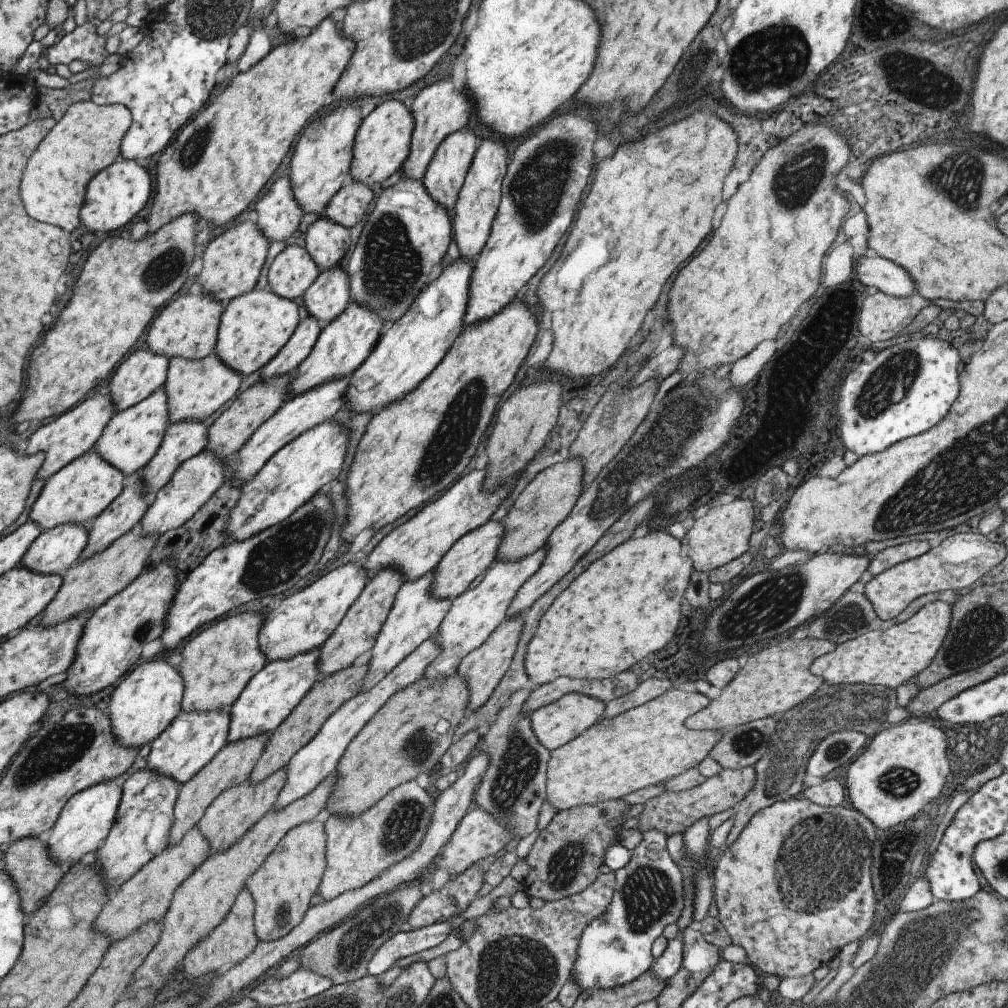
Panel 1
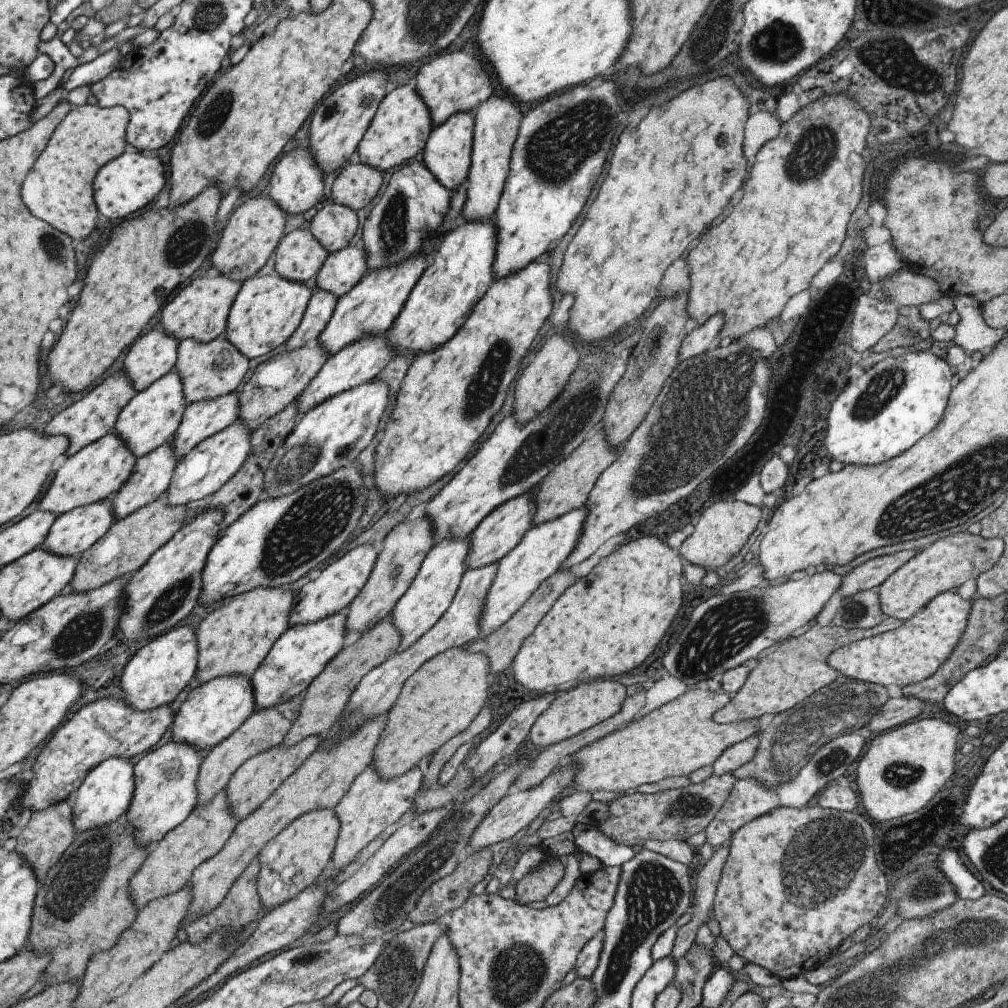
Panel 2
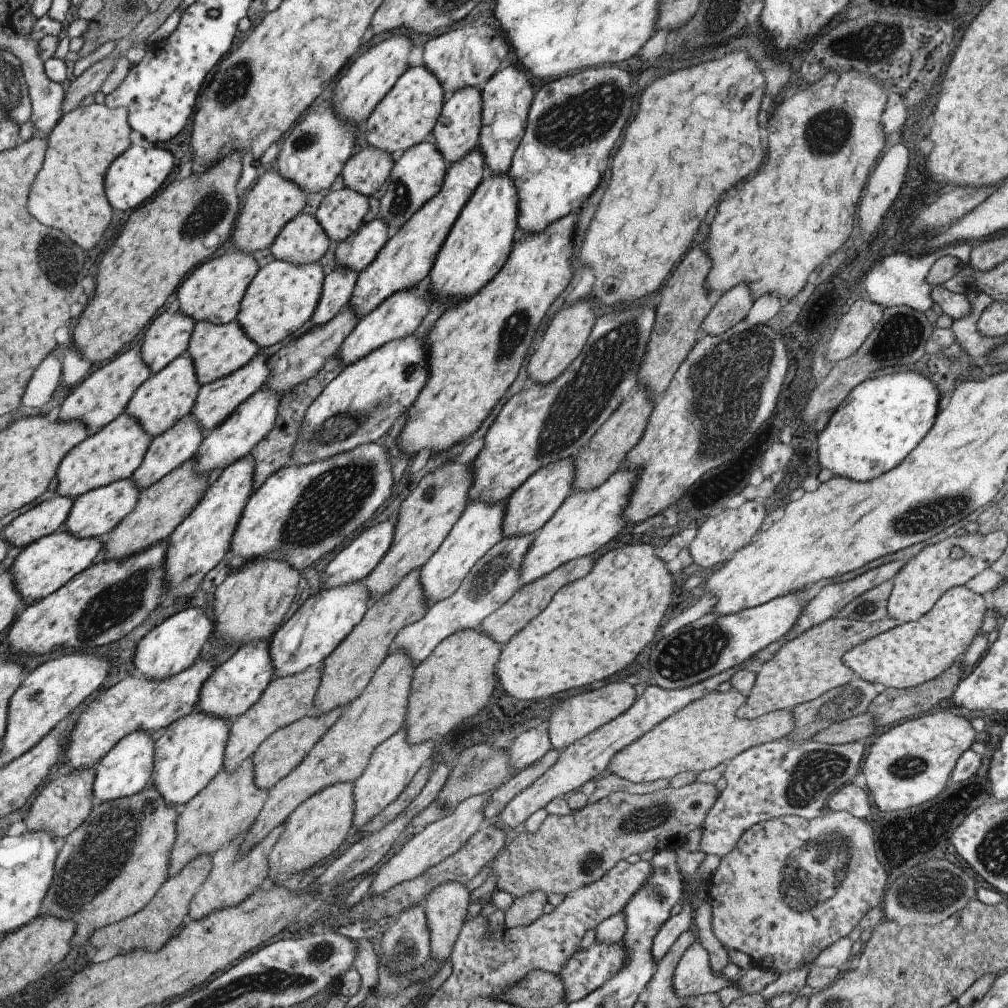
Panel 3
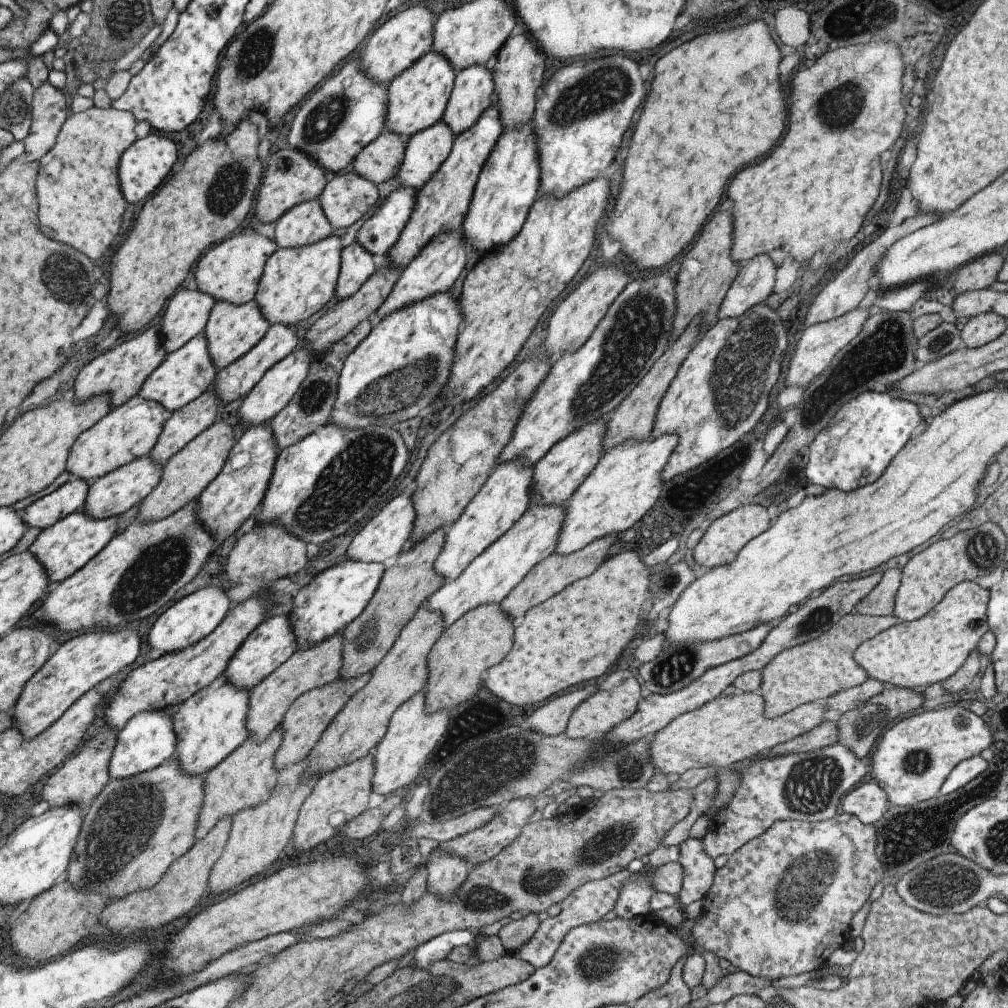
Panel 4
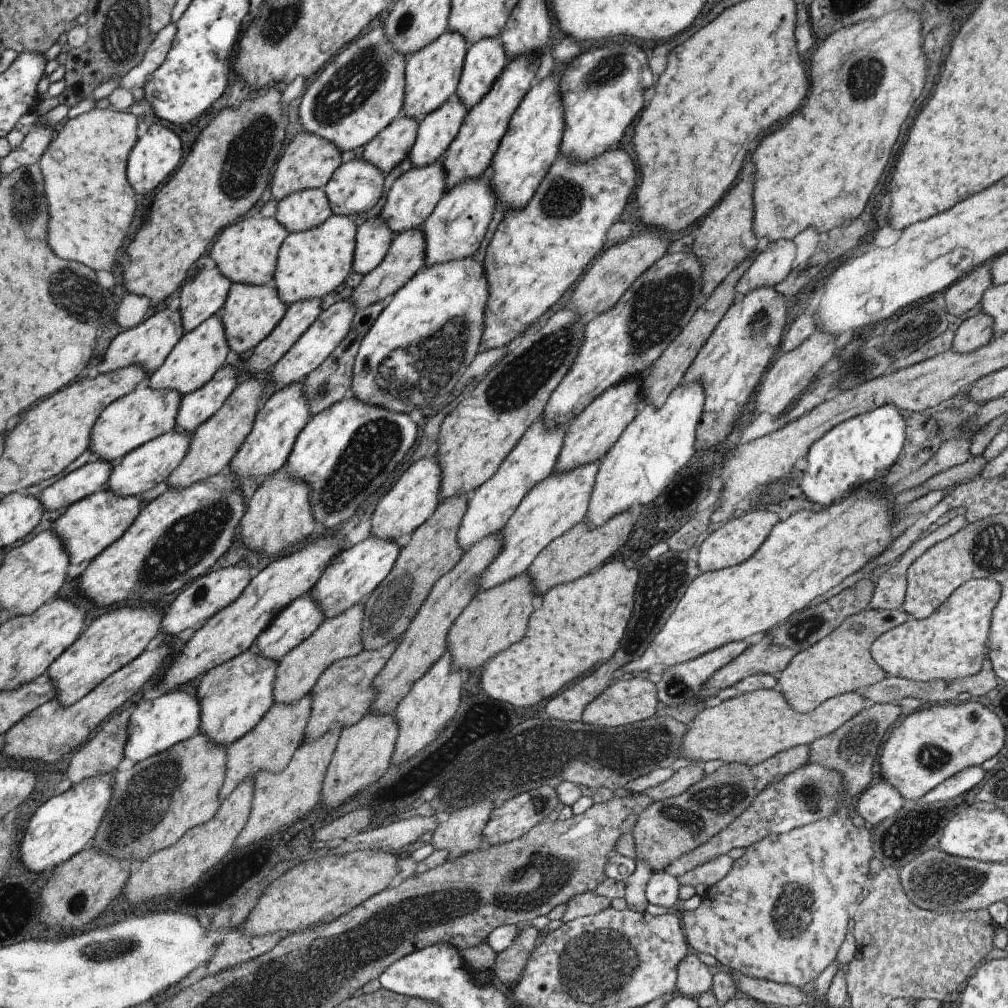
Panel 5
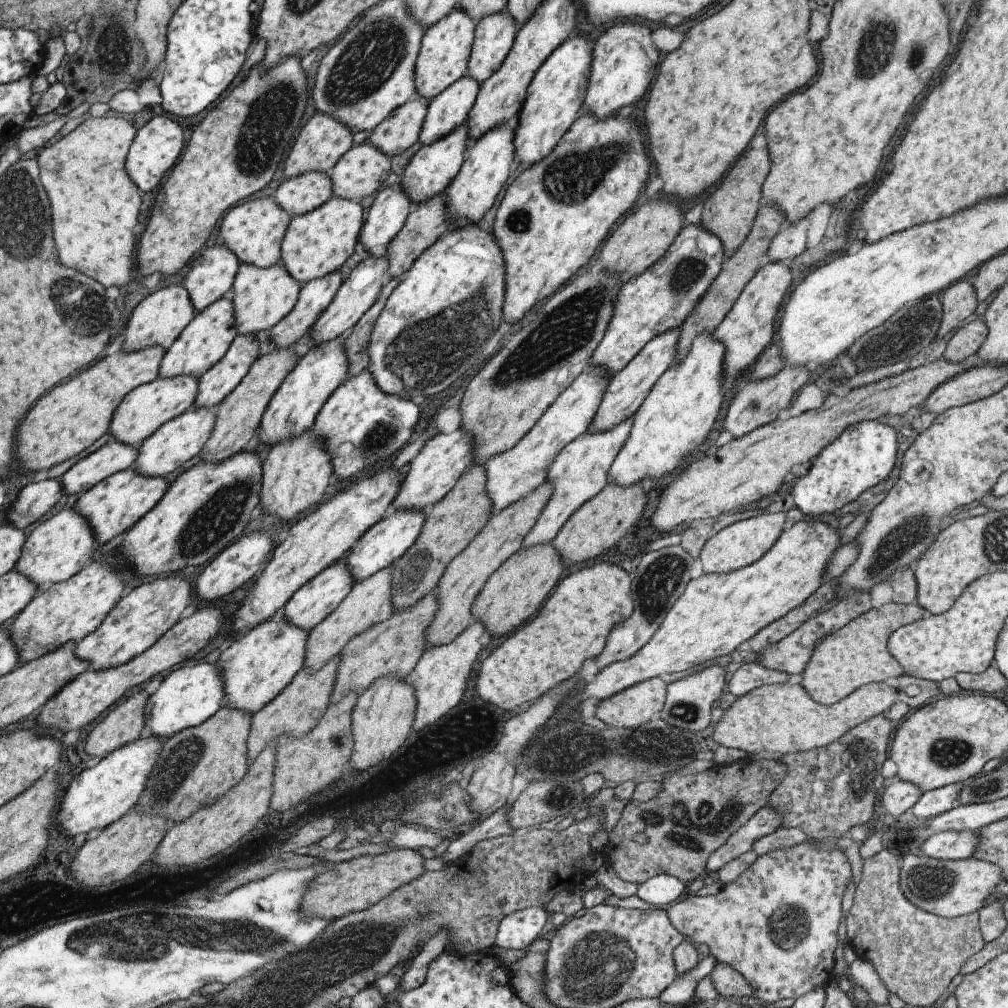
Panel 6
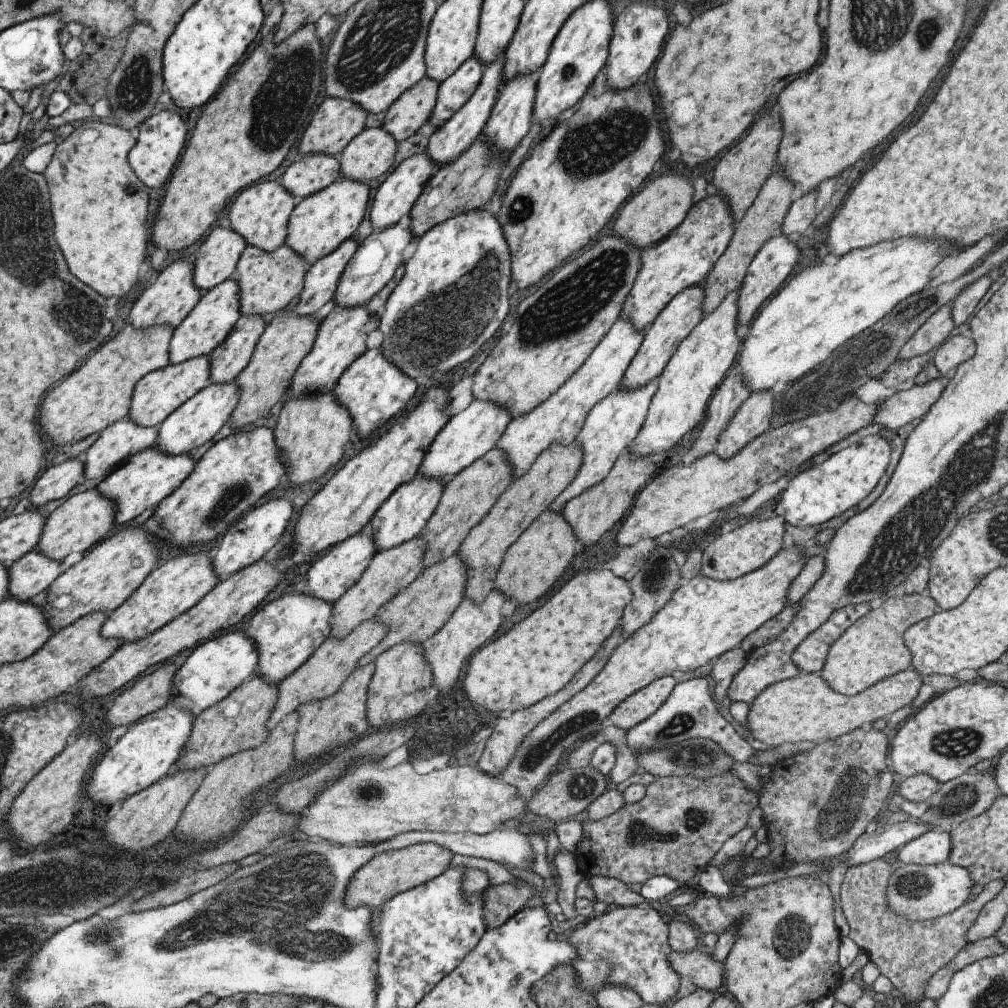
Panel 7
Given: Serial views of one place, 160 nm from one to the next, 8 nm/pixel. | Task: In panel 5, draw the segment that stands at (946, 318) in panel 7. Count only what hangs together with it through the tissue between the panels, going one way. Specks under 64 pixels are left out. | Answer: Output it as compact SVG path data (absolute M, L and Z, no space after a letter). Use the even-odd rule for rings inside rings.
M985 264L976 266L969 274L950 284L943 294L945 310L953 316L961 316L971 310L982 292L992 285L990 268Z

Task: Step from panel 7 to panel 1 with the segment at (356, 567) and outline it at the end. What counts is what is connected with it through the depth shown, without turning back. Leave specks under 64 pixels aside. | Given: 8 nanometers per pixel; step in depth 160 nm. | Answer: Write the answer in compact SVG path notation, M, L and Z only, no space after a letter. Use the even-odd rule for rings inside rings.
M229 707L206 713L180 711L166 730L151 741L144 768L156 775L174 780L179 786L185 784L226 745L228 710Z

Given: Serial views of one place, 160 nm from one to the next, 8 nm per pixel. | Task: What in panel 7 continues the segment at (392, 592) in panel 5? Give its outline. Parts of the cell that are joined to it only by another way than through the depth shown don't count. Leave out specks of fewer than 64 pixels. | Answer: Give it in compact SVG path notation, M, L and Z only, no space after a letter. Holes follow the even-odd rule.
M491 448L445 482L437 508L418 536L421 538L421 542L425 544L423 558L420 562L422 570L449 558L455 550L458 550L458 546L467 536L469 530L487 514L489 508L497 502L497 498L501 496L512 479L513 470L505 462L505 454L499 448Z

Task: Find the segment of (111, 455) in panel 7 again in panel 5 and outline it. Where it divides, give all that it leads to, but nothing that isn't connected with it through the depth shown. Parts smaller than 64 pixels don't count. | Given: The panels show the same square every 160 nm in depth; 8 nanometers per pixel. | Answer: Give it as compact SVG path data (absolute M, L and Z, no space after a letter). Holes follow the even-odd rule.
M92 458L43 489L37 500L45 511L67 508L70 504L101 490L112 468L111 463Z

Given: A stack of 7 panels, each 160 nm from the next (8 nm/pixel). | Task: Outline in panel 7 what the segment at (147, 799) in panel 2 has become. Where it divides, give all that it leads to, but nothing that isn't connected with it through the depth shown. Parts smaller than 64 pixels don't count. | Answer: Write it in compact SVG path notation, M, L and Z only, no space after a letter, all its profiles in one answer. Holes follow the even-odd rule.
M282 594L277 599L265 604L257 610L244 628L243 634L253 640L257 650L257 666L255 675L267 684L275 686L296 670L311 654L321 646L321 642L331 632L331 602L323 602L309 594Z

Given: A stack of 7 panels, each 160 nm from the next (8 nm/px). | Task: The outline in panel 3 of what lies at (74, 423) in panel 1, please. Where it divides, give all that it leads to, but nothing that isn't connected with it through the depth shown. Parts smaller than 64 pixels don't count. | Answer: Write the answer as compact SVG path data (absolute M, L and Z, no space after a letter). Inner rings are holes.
M131 349L115 356L109 362L101 364L69 392L59 407L58 420L61 423L79 421L86 428L88 436L91 436L124 412L128 400L149 375L148 366L140 359L140 352Z

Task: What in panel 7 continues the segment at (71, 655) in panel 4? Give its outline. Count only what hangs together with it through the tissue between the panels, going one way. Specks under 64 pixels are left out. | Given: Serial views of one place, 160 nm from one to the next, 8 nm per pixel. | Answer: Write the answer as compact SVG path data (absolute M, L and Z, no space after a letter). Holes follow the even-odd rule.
M204 552L182 553L150 572L125 602L121 602L116 610L107 615L107 620L101 626L101 638L117 638L123 640L123 643L135 642L195 606L219 581L217 574L213 574L210 557L210 554Z

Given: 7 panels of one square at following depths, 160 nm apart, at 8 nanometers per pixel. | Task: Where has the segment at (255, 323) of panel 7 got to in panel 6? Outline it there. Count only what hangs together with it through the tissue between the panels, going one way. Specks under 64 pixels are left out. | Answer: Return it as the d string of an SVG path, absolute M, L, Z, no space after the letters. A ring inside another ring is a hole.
M236 335L223 358L198 378L192 408L213 409L241 382L259 356L254 336Z

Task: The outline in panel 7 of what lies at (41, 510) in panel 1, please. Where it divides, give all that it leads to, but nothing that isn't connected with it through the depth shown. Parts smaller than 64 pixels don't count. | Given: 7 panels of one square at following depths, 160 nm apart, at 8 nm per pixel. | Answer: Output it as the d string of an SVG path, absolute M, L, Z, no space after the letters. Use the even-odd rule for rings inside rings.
M195 356L179 364L167 364L165 368L147 372L133 388L127 417L137 426L147 426L147 428L158 426L195 392L209 386L209 366L211 362L208 356Z

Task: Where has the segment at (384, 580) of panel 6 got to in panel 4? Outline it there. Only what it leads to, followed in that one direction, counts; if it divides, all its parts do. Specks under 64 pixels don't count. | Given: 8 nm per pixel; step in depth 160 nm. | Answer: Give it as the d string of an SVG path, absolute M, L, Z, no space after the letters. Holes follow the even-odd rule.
M339 632L308 649L299 649L281 663L271 674L256 684L248 694L245 728L256 743L265 740L275 730L289 705L307 691L331 684L341 666L342 634Z

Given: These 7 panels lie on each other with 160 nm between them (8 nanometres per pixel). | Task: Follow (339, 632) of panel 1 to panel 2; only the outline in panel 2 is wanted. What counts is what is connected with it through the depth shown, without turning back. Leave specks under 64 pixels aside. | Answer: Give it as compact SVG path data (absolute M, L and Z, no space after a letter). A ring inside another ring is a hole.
M424 515L413 518L409 522L405 519L404 522L393 527L386 536L380 536L380 539L383 549L376 556L372 571L357 596L344 610L345 632L364 633L385 619L401 595L407 590L411 580L415 578L423 557L435 544L430 530L430 522Z

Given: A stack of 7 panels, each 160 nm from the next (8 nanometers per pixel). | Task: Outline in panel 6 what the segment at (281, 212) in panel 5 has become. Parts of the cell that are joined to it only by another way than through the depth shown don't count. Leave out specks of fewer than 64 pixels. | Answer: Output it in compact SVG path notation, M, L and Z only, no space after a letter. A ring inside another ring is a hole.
M308 172L281 181L275 192L273 192L273 202L284 210L289 216L311 212L332 197L332 188L328 176L318 172Z

